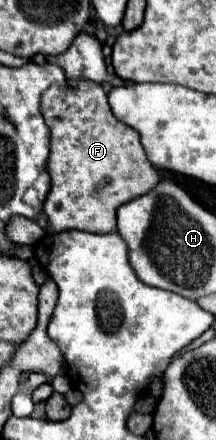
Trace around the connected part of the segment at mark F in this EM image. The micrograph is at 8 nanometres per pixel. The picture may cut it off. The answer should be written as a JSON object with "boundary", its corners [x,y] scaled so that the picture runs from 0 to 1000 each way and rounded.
{"boundary":[[[389,177],[361,182],[352,200],[241,191],[194,214],[185,250],[213,273],[213,286],[231,291],[231,355],[213,373],[213,386],[231,395],[231,432],[204,455],[204,486],[222,491],[231,523],[278,527],[278,523],[352,518],[435,532],[528,527],[546,468],[565,459],[676,441],[685,432],[704,432],[704,423],[722,423],[722,414],[741,414],[741,395],[667,350],[639,300],[583,286],[574,277],[537,273],[500,241],[481,200]]]}

